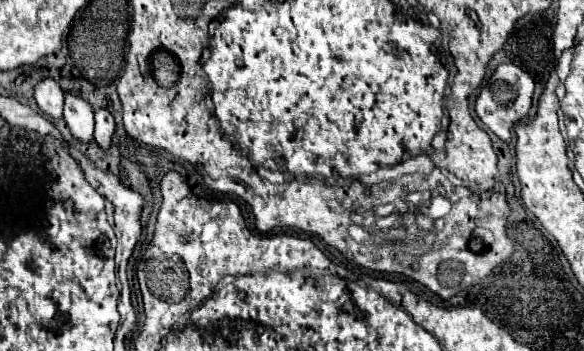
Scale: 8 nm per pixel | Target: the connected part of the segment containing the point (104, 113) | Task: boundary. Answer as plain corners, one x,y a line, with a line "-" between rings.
94,110
94,118
96,118
96,132
94,132
94,140
98,142
98,146
108,152
112,146
112,136
116,130
116,122
112,118
112,114
108,110

